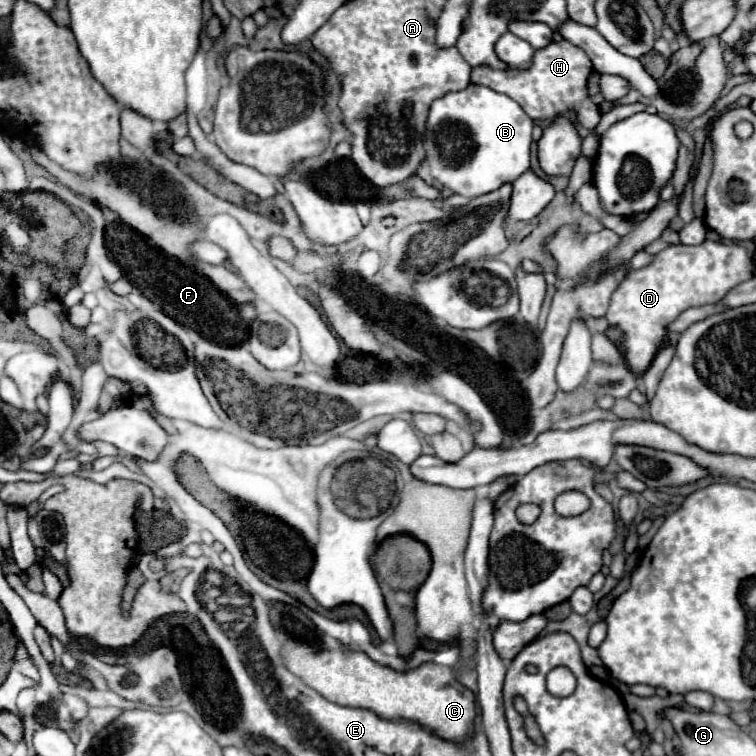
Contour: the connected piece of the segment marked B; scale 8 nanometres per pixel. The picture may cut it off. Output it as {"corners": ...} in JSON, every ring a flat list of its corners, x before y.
{"corners":[[468,85,432,103,426,123,426,163,432,175,458,195,490,193,528,171,532,127,532,119,508,95,484,85]]}

